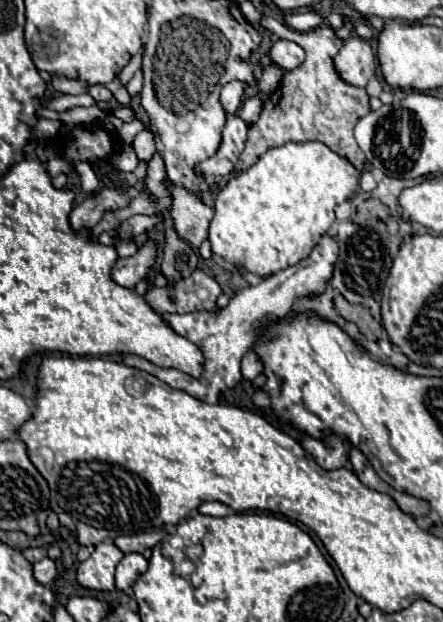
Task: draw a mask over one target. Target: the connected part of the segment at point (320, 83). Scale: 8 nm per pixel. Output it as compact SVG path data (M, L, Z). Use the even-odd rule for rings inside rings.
M262 16L262 26L278 38L292 40L302 46L306 52L306 60L298 68L284 72L280 86L266 100L268 108L262 108L258 122L250 124L246 148L240 154L236 170L248 170L260 160L264 152L286 142L322 142L332 152L346 158L356 170L364 170L366 156L354 140L352 130L360 118L372 112L372 108L366 90L344 82L334 68L334 56L344 46L344 40L340 40L330 26L318 26L310 32L296 32L292 28L286 28L280 20L272 16Z

